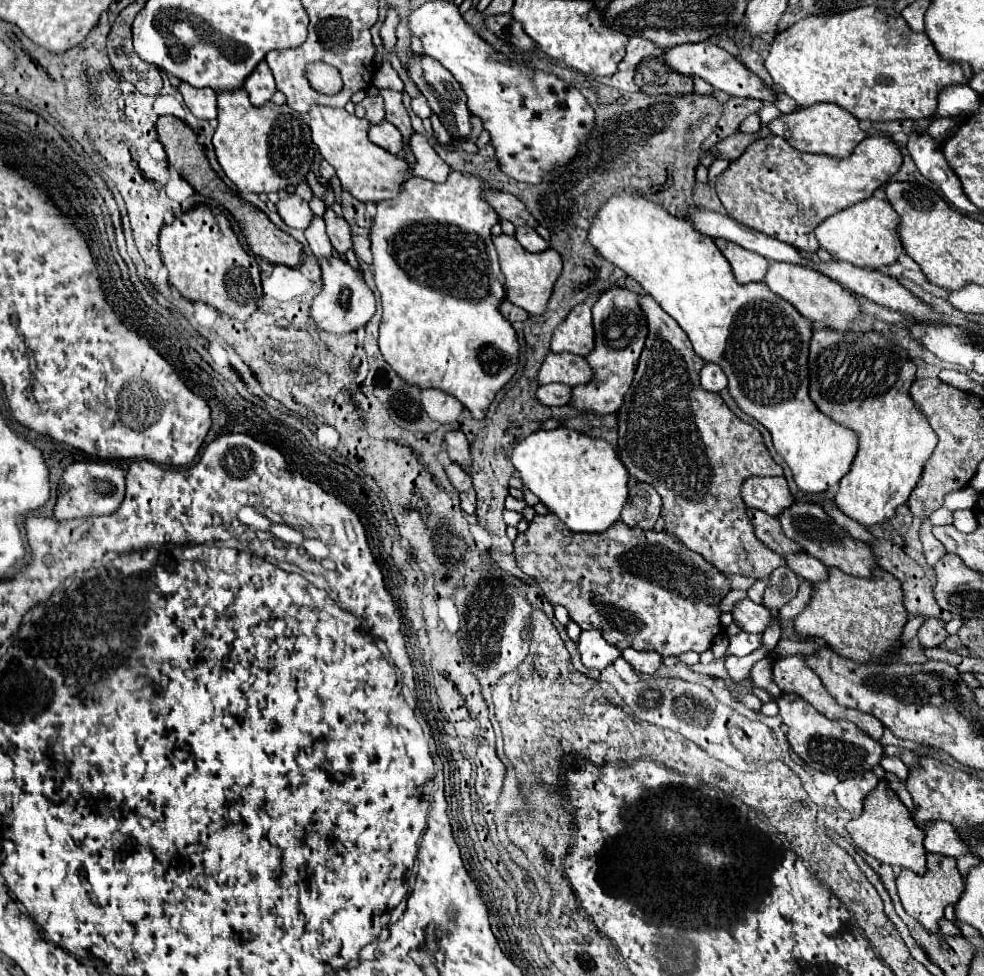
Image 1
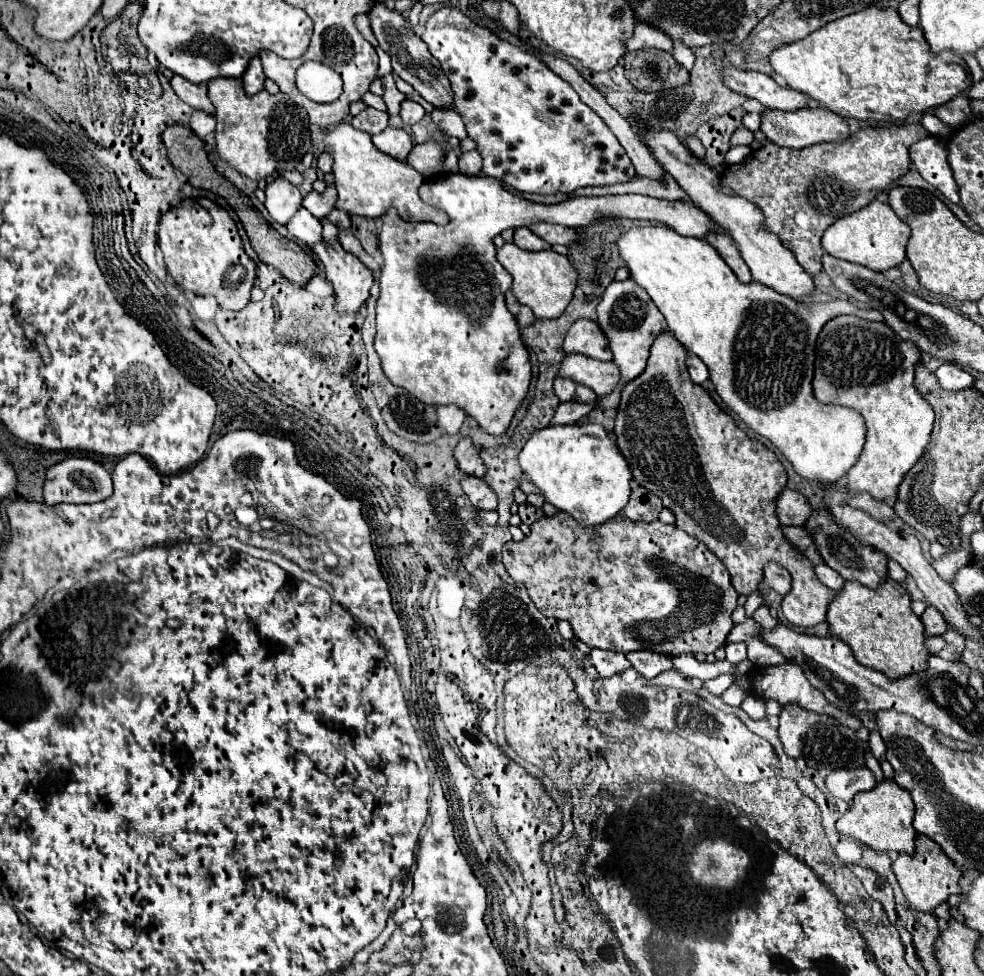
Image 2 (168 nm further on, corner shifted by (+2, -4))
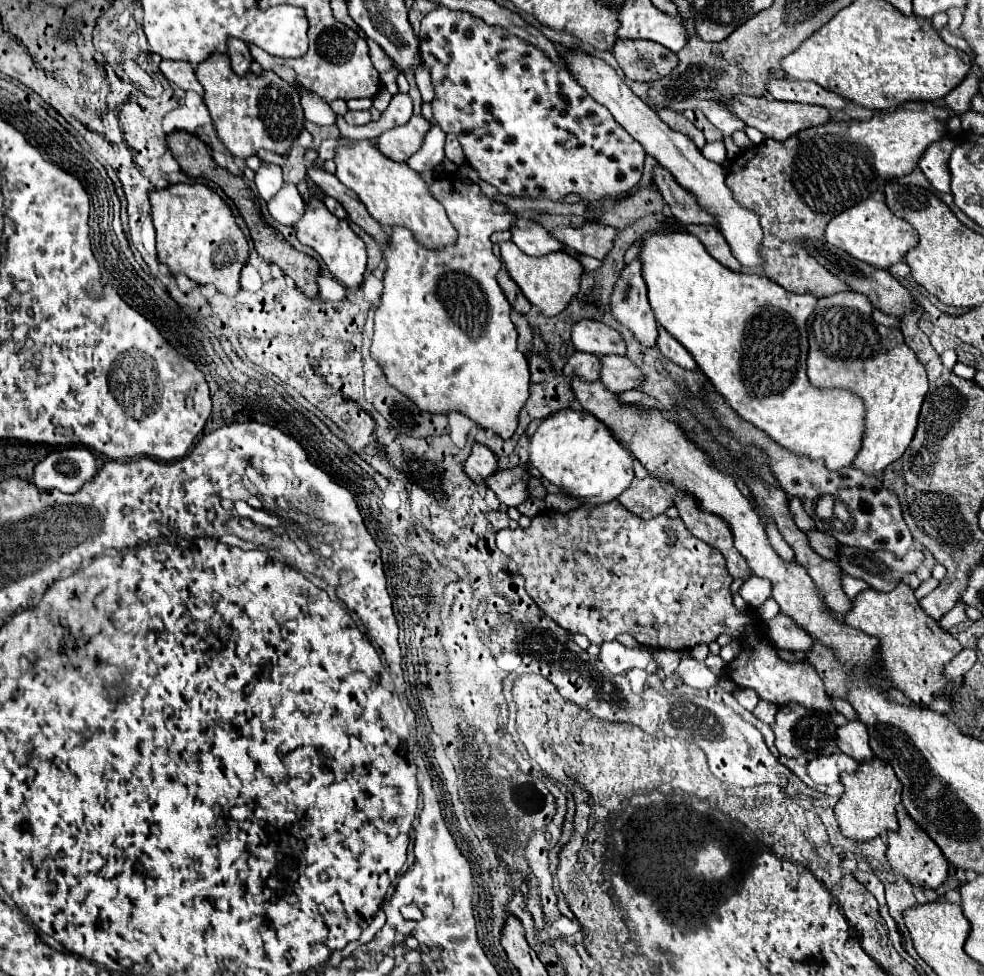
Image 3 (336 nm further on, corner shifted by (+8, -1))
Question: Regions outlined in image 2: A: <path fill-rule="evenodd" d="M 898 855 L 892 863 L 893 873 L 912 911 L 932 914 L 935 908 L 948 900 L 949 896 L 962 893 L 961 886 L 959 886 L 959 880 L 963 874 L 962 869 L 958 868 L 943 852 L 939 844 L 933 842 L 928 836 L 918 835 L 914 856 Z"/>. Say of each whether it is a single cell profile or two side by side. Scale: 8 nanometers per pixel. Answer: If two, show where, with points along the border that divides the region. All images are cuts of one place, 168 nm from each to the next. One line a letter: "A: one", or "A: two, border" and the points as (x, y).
A: one

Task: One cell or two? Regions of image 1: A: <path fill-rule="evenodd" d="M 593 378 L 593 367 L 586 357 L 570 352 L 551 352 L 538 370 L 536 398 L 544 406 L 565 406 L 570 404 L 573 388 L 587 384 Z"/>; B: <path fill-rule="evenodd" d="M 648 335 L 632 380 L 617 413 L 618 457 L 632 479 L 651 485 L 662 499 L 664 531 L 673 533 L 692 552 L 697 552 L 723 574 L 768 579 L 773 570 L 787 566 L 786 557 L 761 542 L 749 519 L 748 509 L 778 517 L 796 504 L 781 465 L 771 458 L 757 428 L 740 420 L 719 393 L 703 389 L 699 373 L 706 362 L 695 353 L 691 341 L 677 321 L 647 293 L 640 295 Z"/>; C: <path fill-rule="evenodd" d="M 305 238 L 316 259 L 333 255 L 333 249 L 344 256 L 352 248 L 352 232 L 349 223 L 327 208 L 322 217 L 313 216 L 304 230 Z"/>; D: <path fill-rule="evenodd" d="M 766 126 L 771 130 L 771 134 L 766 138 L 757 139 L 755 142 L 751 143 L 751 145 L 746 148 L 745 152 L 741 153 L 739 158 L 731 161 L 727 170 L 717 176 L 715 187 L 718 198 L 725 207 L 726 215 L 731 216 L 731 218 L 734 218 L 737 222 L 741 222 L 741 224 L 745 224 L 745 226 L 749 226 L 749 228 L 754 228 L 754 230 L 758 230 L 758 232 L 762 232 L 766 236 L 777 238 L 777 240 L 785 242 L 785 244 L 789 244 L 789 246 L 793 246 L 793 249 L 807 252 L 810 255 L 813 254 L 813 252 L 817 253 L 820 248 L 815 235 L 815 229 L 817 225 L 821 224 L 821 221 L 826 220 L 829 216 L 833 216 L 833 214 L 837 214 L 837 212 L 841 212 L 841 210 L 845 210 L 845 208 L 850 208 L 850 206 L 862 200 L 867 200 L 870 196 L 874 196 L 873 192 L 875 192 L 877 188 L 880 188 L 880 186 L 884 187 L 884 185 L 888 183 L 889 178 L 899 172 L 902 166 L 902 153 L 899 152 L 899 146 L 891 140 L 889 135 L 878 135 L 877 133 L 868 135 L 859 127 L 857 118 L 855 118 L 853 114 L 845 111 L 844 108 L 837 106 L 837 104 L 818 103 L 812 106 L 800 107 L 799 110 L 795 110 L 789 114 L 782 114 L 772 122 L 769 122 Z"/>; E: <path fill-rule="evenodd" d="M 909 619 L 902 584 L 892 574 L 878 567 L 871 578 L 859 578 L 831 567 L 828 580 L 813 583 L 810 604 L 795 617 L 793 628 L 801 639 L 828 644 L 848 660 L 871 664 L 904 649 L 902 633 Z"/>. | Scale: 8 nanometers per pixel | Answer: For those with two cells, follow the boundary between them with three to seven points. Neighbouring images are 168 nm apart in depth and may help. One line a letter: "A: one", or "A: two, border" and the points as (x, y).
A: two, border (539, 386), (543, 383), (559, 382), (572, 388)
B: two, border (782, 476), (752, 475), (749, 477), (740, 487), (740, 495), (748, 508)
C: two, border (322, 216), (326, 234), (333, 248)
D: two, border (771, 133), (781, 136), (800, 151), (826, 153), (834, 157), (849, 155), (867, 134)
E: one

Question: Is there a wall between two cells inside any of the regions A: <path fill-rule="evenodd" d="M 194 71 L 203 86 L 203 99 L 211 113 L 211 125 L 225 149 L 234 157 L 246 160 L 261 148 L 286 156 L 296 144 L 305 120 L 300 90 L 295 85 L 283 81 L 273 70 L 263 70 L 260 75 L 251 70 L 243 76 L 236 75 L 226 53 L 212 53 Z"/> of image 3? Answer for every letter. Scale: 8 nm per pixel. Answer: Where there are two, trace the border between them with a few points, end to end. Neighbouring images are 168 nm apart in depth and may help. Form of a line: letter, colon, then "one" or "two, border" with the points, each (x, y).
A: one

